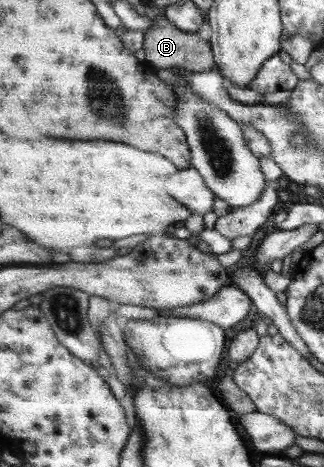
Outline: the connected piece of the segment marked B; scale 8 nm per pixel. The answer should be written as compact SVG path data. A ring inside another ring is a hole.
M158 16L146 30L144 42L145 61L153 71L178 68L191 72L205 72L216 65L209 40L203 40L198 33L183 32L166 16Z

